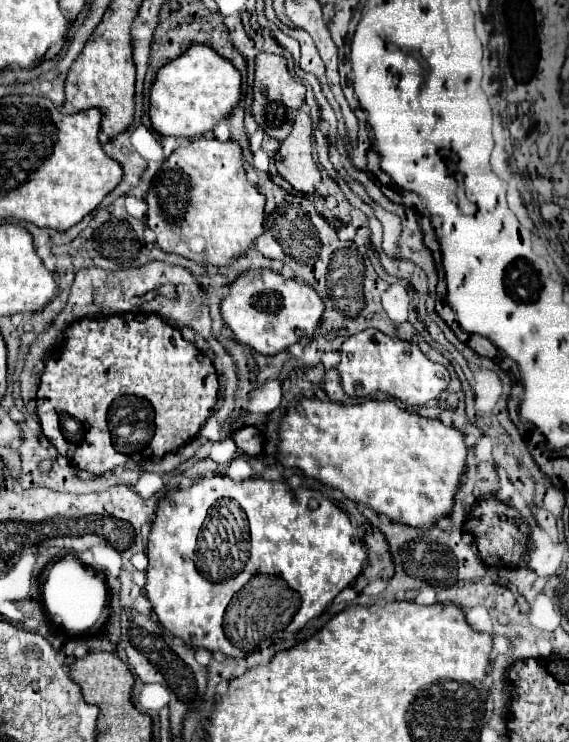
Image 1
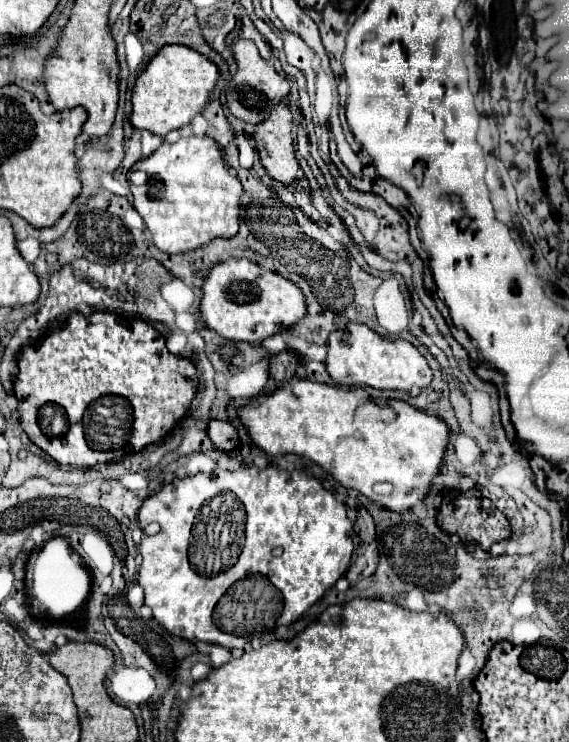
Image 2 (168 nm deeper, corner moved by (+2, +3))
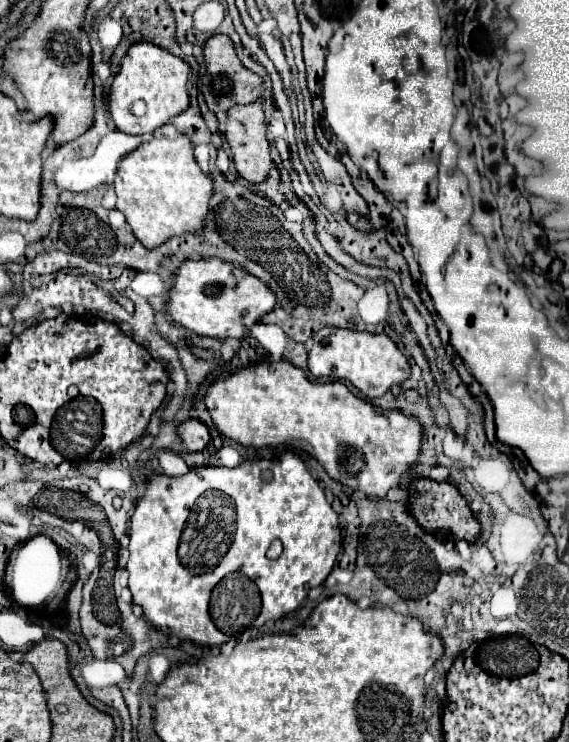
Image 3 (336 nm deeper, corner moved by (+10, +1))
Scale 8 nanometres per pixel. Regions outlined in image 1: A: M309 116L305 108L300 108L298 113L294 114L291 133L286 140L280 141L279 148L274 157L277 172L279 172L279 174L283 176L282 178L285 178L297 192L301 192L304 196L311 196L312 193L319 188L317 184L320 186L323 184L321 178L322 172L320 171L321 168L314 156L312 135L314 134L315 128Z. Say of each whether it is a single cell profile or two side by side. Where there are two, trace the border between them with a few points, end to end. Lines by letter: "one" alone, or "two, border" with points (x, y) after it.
A: one

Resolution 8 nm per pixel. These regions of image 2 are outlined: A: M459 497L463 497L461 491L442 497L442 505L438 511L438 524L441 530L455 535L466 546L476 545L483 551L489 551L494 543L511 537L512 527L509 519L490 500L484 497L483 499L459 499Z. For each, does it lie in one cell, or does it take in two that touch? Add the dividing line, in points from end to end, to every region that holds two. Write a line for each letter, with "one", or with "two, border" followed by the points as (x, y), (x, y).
A: one

